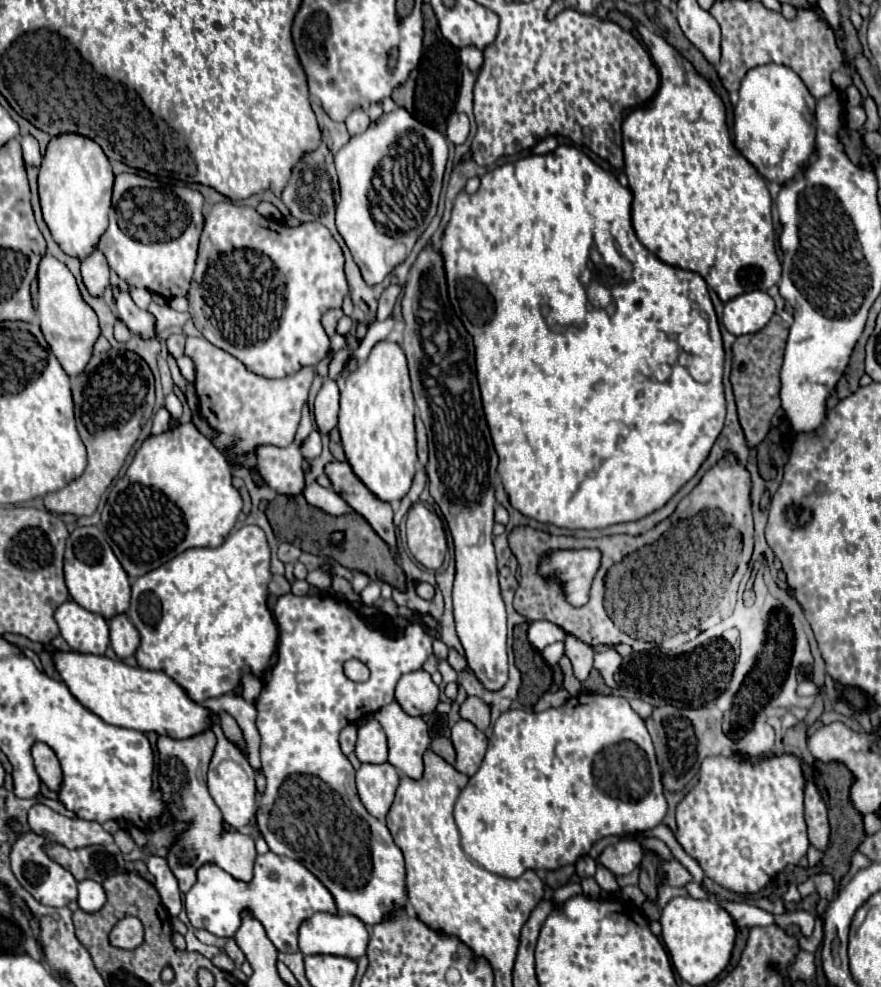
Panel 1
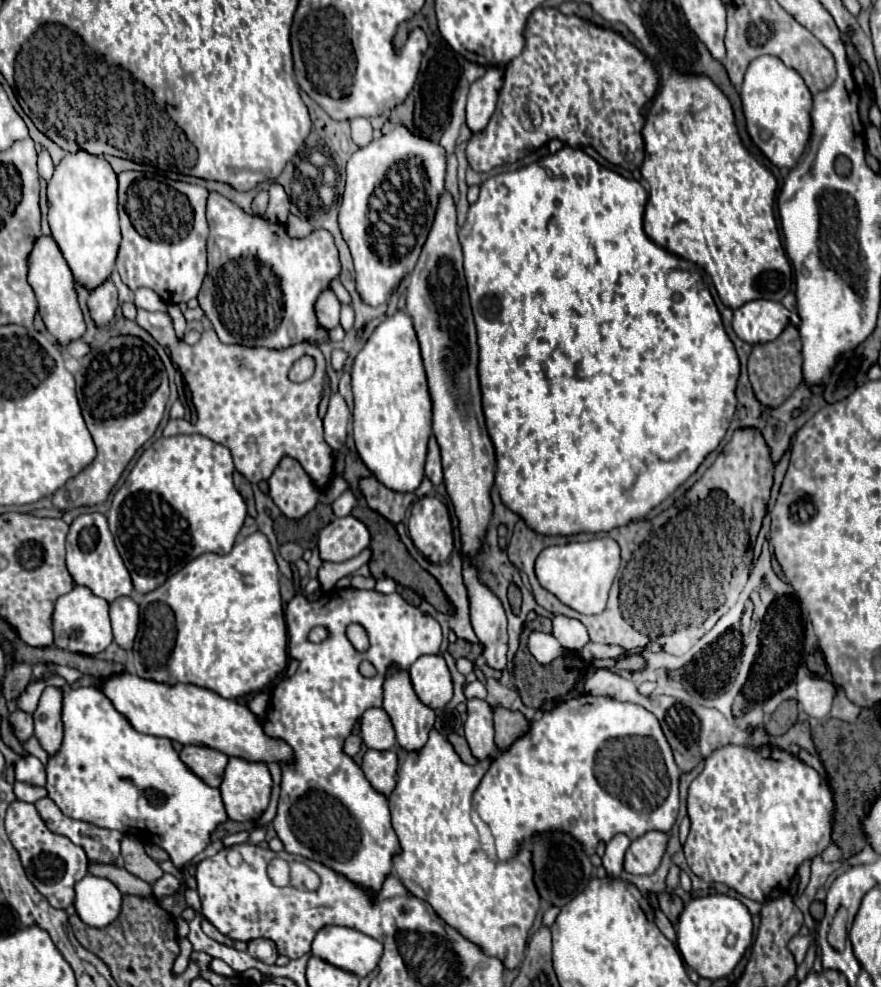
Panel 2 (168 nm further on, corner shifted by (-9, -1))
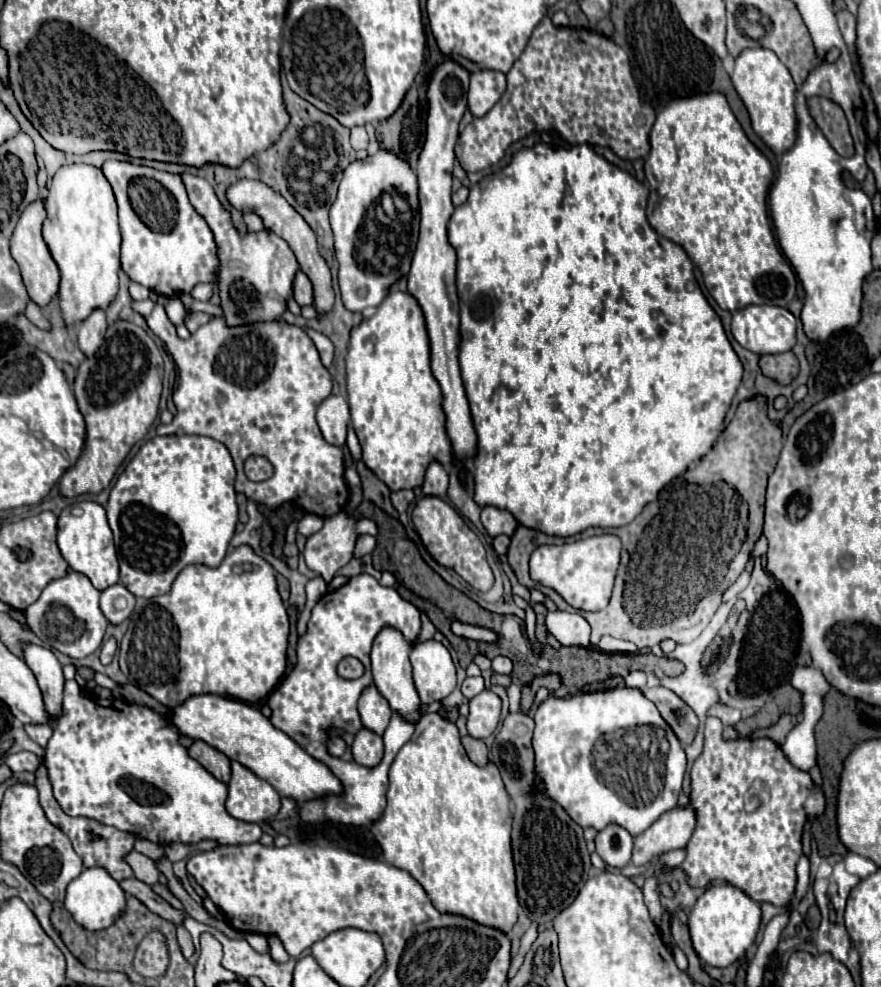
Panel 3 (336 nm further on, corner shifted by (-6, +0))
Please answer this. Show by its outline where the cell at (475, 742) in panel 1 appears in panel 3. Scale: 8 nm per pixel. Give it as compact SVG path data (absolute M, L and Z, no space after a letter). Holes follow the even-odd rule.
M484 689L480 695L470 699L470 715L466 719L468 733L474 739L490 737L498 727L500 709L502 709L500 697L494 695L490 689Z

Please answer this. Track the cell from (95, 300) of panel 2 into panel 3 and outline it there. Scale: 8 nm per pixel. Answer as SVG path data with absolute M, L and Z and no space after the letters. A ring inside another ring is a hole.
M94 309L86 321L78 323L78 345L86 357L92 357L100 343L104 341L104 333L108 329L108 319L104 309Z

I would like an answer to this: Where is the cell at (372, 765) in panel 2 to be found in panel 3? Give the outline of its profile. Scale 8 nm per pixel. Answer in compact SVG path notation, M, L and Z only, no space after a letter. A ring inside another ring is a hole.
M360 729L356 733L352 743L352 755L356 763L364 767L376 767L382 761L382 753L384 753L382 737L378 737L368 729Z

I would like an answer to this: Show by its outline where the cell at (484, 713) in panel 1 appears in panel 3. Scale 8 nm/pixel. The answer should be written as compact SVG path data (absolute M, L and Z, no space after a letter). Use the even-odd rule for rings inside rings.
M522 711L508 713L492 743L492 761L496 763L506 791L516 807L512 849L520 907L534 923L550 925L554 917L574 901L580 887L586 883L590 871L590 855L586 849L582 827L576 825L560 805L548 801L546 797L530 793L534 781L534 753L530 745L532 731L534 719L530 715ZM518 725L524 725L524 731L520 731Z

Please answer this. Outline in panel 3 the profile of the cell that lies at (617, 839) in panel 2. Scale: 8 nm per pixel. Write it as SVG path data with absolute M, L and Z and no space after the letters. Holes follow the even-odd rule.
M608 825L596 835L596 853L610 867L626 867L632 855L632 835L620 825Z

